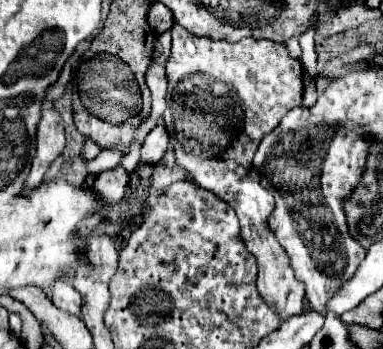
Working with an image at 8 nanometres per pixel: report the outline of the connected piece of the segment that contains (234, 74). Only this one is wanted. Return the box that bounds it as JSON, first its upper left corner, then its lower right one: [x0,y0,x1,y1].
[163,24,305,320]

